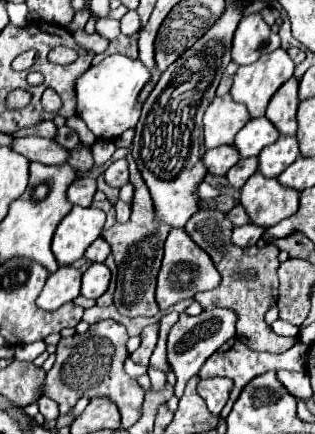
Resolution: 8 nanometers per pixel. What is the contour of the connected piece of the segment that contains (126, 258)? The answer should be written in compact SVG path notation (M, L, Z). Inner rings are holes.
M127 156L129 162L129 182L135 186L135 196L133 196L133 212L127 224L113 224L109 230L101 232L101 238L105 238L111 244L119 276L117 276L117 290L115 290L115 306L123 316L135 318L135 316L157 316L159 306L155 302L155 282L157 282L157 272L163 260L163 244L165 238L171 230L169 224L163 224L155 218L155 208L153 200L149 194L149 188L145 186L137 164L133 156Z

